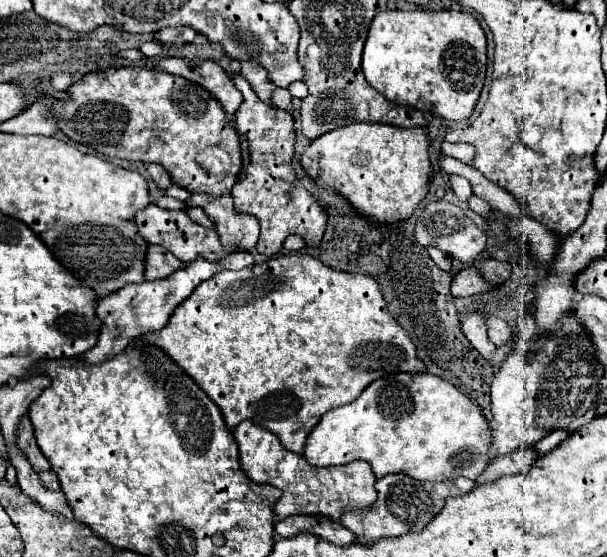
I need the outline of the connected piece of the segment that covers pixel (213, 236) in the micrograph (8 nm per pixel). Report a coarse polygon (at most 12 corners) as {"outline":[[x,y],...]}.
{"outline":[[152,204],[136,214],[148,244],[182,262],[230,254],[218,230],[184,210]]}

